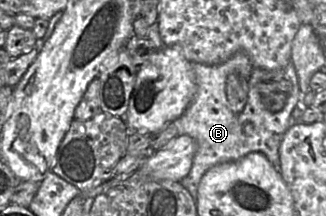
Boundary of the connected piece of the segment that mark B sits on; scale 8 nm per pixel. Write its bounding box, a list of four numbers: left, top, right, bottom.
[174,51,300,200]

